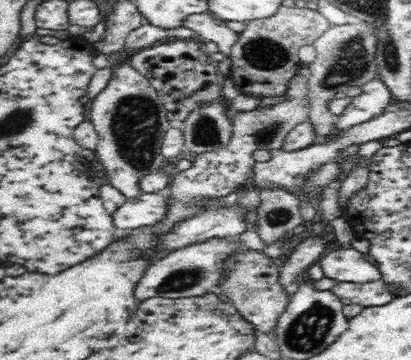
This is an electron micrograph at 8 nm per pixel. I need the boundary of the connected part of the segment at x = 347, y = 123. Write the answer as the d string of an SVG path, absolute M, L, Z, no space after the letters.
M376 79L367 82L362 87L362 94L353 97L349 106L338 117L339 123L335 124L335 131L341 132L351 128L351 126L367 122L386 113L388 108L392 108L392 95L389 88Z

